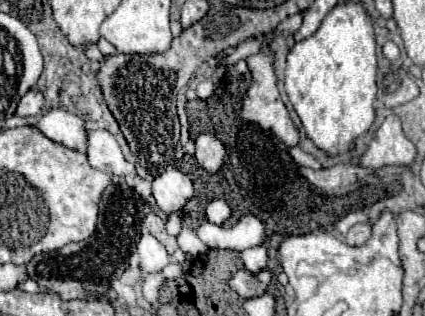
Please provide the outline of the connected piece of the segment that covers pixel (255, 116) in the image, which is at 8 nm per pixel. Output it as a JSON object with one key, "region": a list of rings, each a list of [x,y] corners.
{"region":[[[268,47],[260,49],[258,53],[254,53],[254,55],[250,55],[250,57],[246,59],[246,63],[248,63],[248,67],[250,67],[250,73],[252,73],[252,85],[250,85],[250,89],[248,89],[248,93],[246,93],[244,101],[242,101],[242,117],[244,117],[246,121],[258,123],[262,129],[272,131],[272,133],[274,133],[278,139],[282,139],[286,145],[298,145],[298,131],[296,131],[294,123],[290,121],[288,111],[286,111],[286,107],[284,107],[284,103],[282,103],[282,99],[280,99],[280,95],[278,95],[274,61],[276,61],[276,57],[274,57],[274,53],[272,53]]]}

